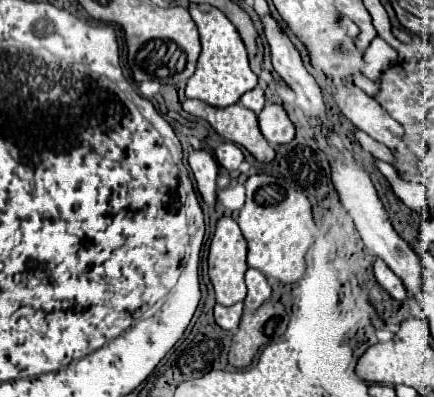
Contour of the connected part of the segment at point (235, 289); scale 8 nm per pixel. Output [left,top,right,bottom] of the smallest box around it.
[208,218,248,306]

